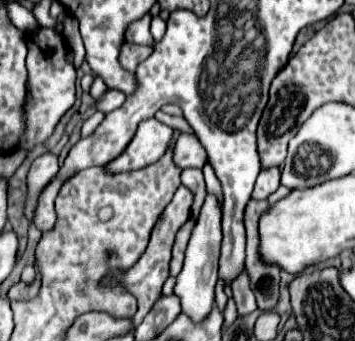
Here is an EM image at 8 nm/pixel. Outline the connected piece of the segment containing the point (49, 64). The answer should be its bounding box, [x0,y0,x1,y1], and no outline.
[21,28,75,150]

